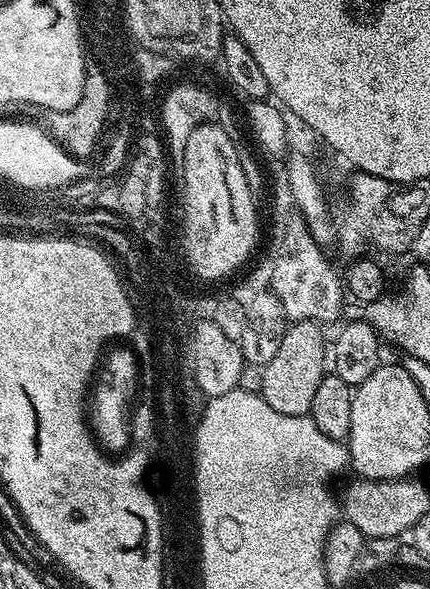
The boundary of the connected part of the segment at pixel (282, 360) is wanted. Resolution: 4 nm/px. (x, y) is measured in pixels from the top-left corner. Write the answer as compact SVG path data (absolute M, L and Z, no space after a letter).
M298 320L288 325L283 340L279 342L279 350L259 372L259 395L267 402L267 406L271 406L271 410L279 410L279 414L292 416L309 415L315 390L321 379L327 375L327 336L325 340L321 332L324 332L322 325L313 320Z

